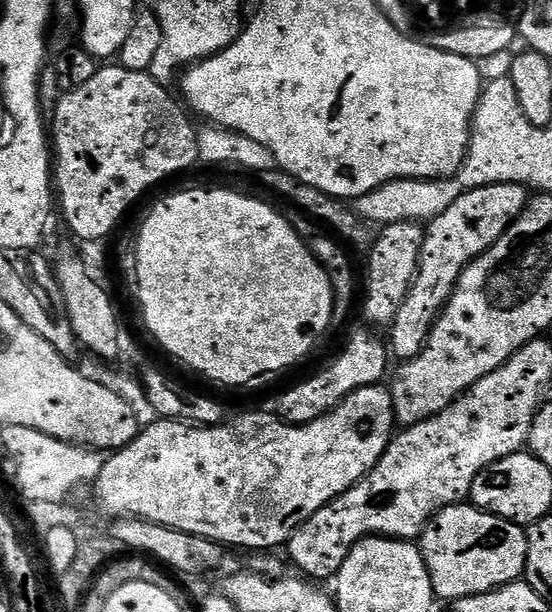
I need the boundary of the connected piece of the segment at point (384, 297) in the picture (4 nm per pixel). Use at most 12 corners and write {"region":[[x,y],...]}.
{"region":[[420,223],[384,225],[367,254],[365,316],[392,325],[417,277]]}

